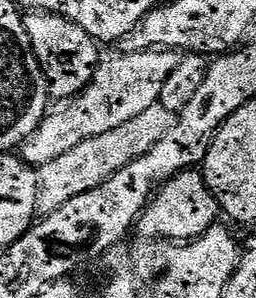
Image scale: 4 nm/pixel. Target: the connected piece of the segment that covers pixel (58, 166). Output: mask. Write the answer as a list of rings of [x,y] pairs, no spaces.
[[[157,103],[114,130],[109,130],[98,137],[91,137],[90,140],[84,140],[77,147],[70,148],[65,155],[58,156],[49,164],[37,167],[35,169],[37,215],[46,217],[59,210],[68,200],[106,183],[118,171],[129,165],[130,161],[144,157],[178,124],[179,114]]]

